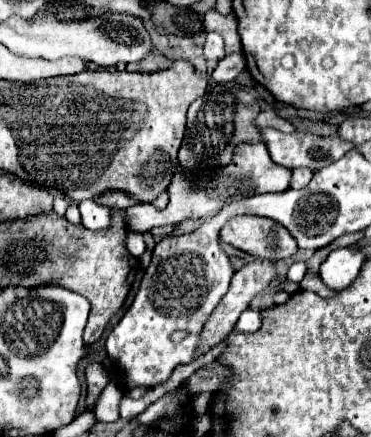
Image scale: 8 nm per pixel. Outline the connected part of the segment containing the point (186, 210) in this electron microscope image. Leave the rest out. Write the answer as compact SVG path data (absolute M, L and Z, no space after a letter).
M263 141L239 143L235 147L231 163L225 167L219 167L215 177L211 177L207 181L191 183L187 179L187 173L183 169L177 169L177 173L173 175L173 181L169 185L169 205L163 211L153 211L153 205L145 205L145 203L133 205L133 207L125 209L125 223L131 231L145 233L145 231L159 227L159 225L177 225L177 223L183 223L187 219L197 221L203 217L217 215L225 203L231 203L235 199L261 195L261 193L287 191L289 179L291 179L291 171L287 167L279 167L277 163L271 161L267 145Z

